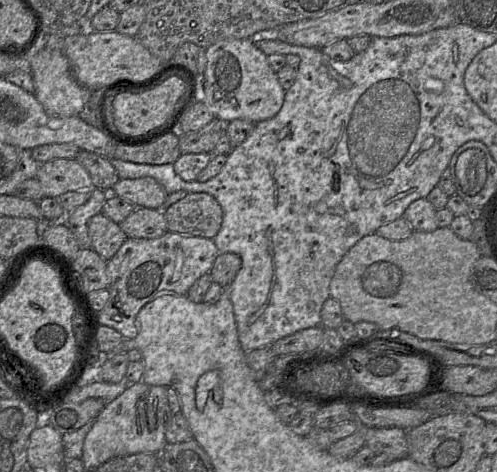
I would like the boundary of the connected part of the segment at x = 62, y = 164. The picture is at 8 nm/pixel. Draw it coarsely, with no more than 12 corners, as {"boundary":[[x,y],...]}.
{"boundary":[[76,159],[40,165],[44,197],[91,190],[92,179]]}

